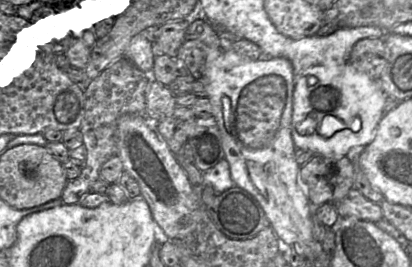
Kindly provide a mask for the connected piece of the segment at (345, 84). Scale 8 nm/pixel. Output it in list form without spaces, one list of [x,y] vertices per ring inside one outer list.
[[[350,63],[309,67],[294,83],[291,133],[295,147],[327,158],[350,158],[359,154],[374,139],[378,124],[384,116],[386,98],[380,80],[372,79]]]

